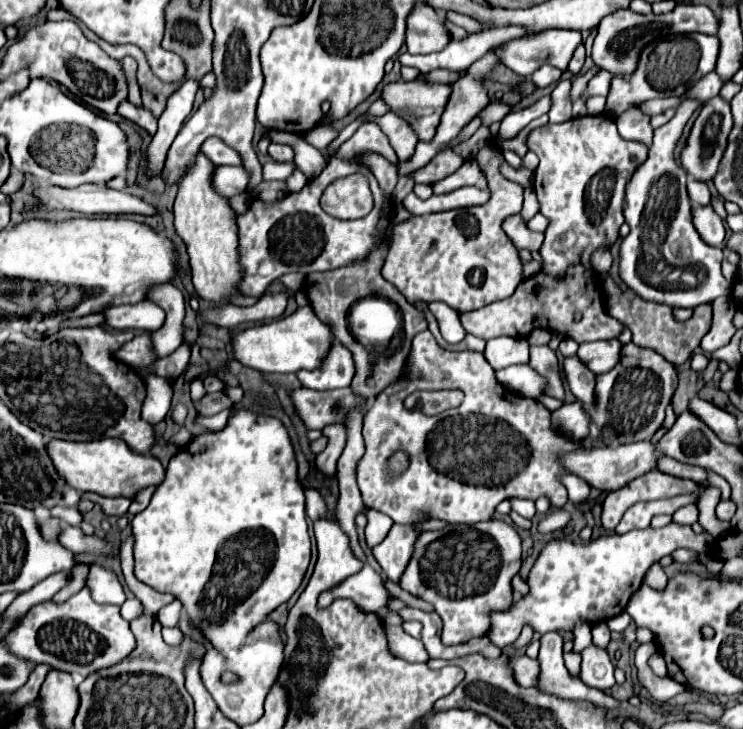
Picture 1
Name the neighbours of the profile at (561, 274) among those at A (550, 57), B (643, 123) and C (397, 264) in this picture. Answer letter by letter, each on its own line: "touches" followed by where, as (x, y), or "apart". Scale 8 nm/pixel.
A: apart
B: touches (626, 138)
C: touches (493, 302)

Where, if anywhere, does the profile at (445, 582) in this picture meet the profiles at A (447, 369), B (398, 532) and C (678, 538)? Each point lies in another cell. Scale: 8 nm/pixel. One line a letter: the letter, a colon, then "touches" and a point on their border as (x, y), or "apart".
A: touches (470, 523)
B: touches (409, 558)
C: touches (494, 611)

